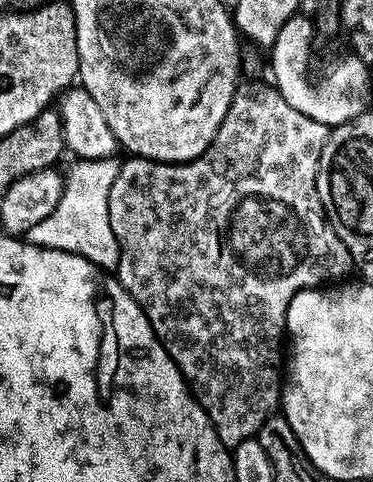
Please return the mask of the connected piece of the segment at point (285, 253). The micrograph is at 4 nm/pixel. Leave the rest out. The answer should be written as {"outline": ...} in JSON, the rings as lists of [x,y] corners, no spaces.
{"outline":[[[238,83],[237,93],[231,98],[231,106],[207,150],[199,158],[182,164],[158,164],[156,160],[144,160],[142,156],[133,156],[121,164],[115,182],[111,182],[111,194],[107,210],[111,218],[111,230],[117,244],[121,247],[119,262],[115,269],[117,281],[131,294],[131,298],[143,310],[157,335],[158,342],[167,350],[167,354],[177,363],[177,368],[185,375],[186,381],[197,397],[201,408],[209,415],[221,441],[227,446],[236,446],[244,440],[252,440],[267,422],[267,418],[278,411],[283,391],[283,368],[281,372],[281,340],[286,339],[285,319],[287,306],[291,298],[304,288],[320,288],[330,282],[340,281],[354,267],[347,246],[335,234],[323,210],[323,202],[317,189],[317,171],[323,146],[327,142],[331,128],[312,118],[307,118],[283,100],[276,88],[265,88],[261,84]]]}

